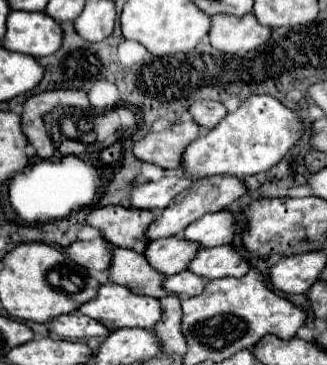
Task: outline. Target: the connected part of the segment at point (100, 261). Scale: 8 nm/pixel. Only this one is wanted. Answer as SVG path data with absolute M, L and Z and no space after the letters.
M95 238L91 242L75 242L65 250L65 254L87 270L109 272L109 260L113 260L113 244L109 244L105 238Z

